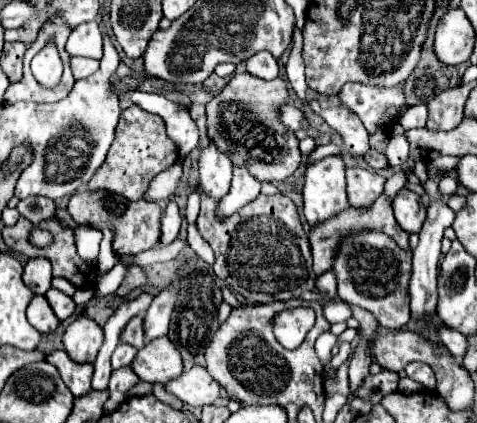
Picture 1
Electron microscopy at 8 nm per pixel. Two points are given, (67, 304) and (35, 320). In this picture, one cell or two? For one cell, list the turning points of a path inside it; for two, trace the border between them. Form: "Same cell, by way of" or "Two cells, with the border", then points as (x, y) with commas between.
Two cells, with the border (45, 295), (48, 303), (50, 303), (50, 307), (52, 307), (52, 311), (54, 311), (61, 322)

